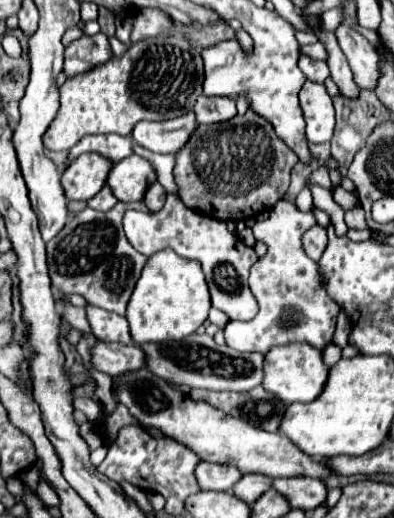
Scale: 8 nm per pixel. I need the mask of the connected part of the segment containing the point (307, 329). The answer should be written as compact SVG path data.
M280 199L270 217L252 225L254 237L268 245L262 259L250 269L250 289L260 305L258 315L252 321L230 321L224 327L226 345L236 351L266 353L274 345L308 343L314 349L324 349L332 341L336 327L338 305L326 295L318 279L318 265L304 255L300 237L314 225L314 213L300 213L290 201Z

